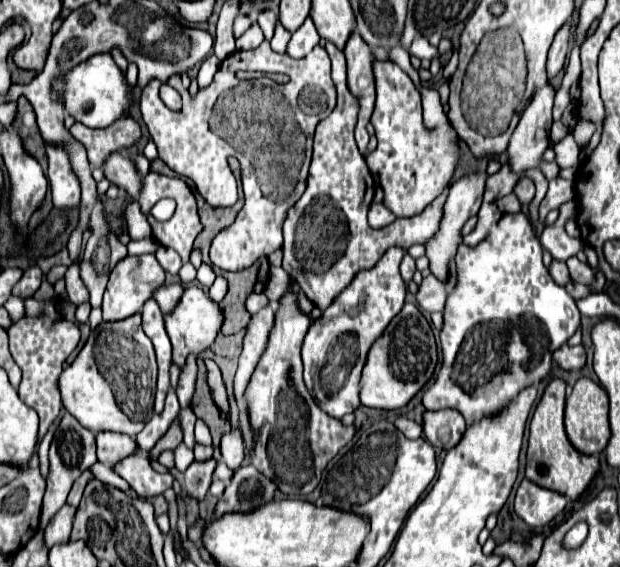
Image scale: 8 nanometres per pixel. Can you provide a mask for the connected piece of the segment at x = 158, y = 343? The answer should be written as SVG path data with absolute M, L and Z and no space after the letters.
M148 300L142 308L142 328L146 332L146 336L152 340L154 350L156 350L156 358L158 358L158 394L156 400L158 404L164 402L164 396L170 388L170 362L172 362L172 346L170 346L170 338L166 334L164 328L164 314L158 306L156 300Z

